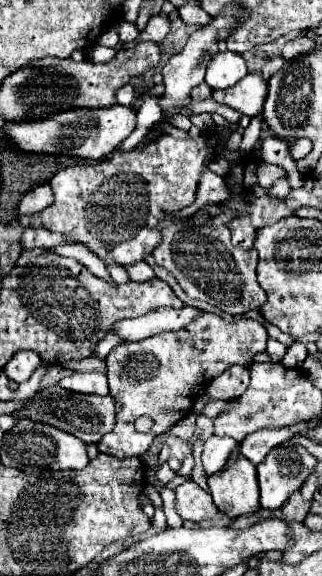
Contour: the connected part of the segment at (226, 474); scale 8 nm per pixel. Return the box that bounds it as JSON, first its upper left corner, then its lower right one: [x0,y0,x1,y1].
[207,454,259,518]

